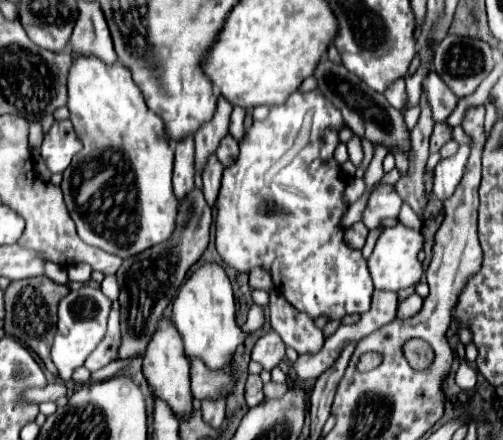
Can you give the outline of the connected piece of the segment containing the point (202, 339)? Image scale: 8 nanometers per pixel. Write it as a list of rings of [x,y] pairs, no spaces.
[[[220,264],[200,266],[178,290],[174,298],[172,322],[182,336],[184,352],[190,360],[202,360],[210,370],[222,370],[230,364],[236,346],[242,344],[244,332],[234,320],[236,302],[232,294],[232,284]]]

